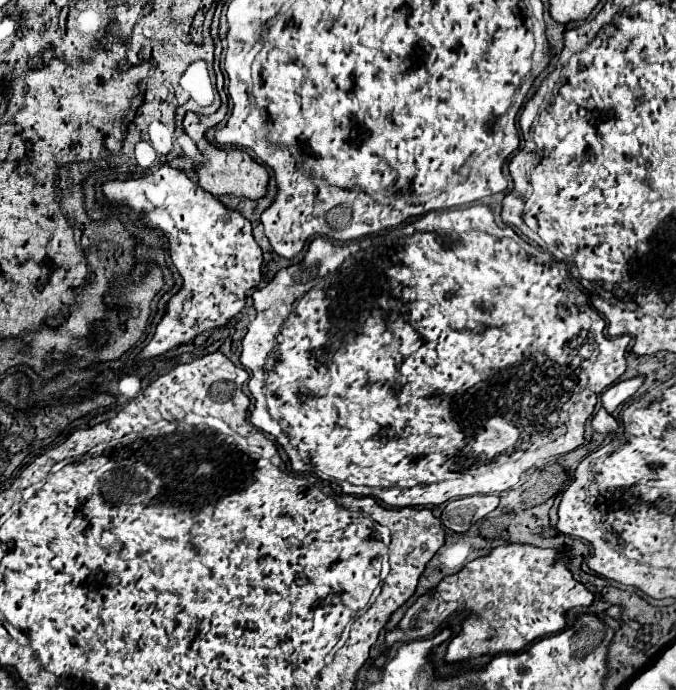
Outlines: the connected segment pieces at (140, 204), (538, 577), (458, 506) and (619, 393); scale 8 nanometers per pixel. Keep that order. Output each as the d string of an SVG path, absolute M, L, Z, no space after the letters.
M169 165L159 167L141 179L129 181L109 181L103 185L103 193L111 201L127 201L135 211L139 211L149 227L159 227L171 245L171 261L179 269L183 277L183 289L175 297L171 297L167 305L167 313L157 325L157 331L151 343L137 355L137 359L151 359L163 355L165 351L193 341L199 333L223 327L233 315L237 315L245 305L245 293L259 285L261 281L261 247L255 243L251 235L251 223L237 211L229 211L217 197L203 191L197 183L193 183L183 171L173 169Z
M501 545L495 547L487 557L479 557L469 561L459 573L445 577L437 589L431 593L419 597L413 607L405 613L399 627L387 633L387 643L393 645L395 641L410 641L423 637L429 637L439 631L441 625L449 621L449 617L455 617L457 613L467 613L467 617L461 623L461 633L453 635L449 639L444 661L447 663L466 663L471 659L488 655L490 657L499 653L517 653L522 651L528 643L537 638L542 638L551 633L561 631L567 627L565 613L571 607L589 607L593 603L593 595L573 579L571 571L567 569L567 557L555 559L555 549L539 549L533 545Z
M471 495L463 499L449 501L441 513L441 523L455 533L465 533L471 523L483 519L499 505L495 495Z
M635 377L635 379L627 379L627 381L619 381L619 383L611 385L607 391L601 393L603 409L607 409L607 413L613 413L617 409L617 405L621 405L625 399L629 399L641 385L643 385L643 377Z

